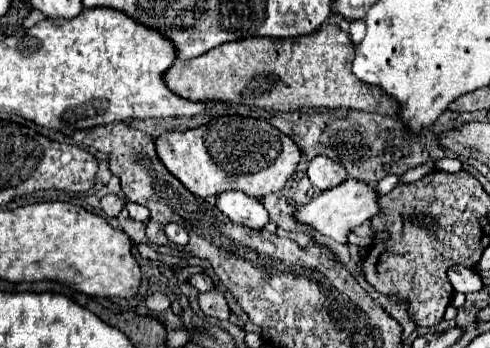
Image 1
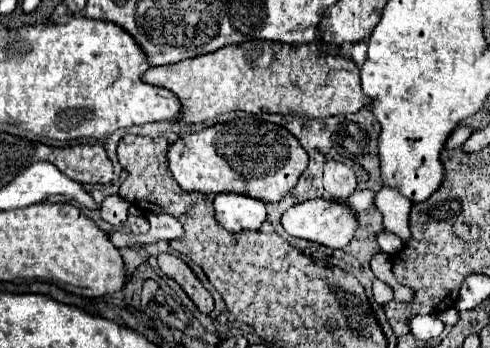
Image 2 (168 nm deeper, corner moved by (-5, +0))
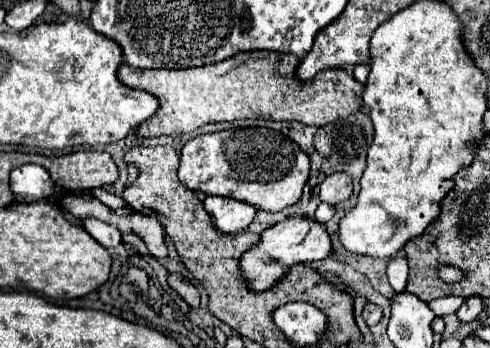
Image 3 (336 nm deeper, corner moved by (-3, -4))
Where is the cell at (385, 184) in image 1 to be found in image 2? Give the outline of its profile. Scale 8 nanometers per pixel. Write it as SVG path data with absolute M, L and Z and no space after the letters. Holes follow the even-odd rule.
M356 190L354 194L350 194L348 198L342 200L352 212L360 212L360 210L366 210L372 206L374 202L374 192L370 190Z

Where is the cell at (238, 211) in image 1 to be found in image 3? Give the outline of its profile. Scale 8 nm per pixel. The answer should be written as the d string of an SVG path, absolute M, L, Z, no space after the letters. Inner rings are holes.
M206 196L204 208L210 214L212 222L216 224L216 228L224 234L236 234L248 230L248 226L256 218L254 206L222 196Z

